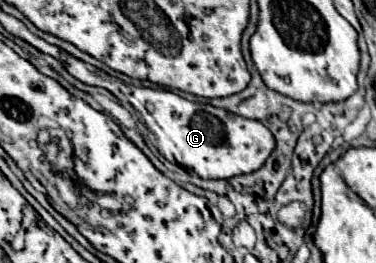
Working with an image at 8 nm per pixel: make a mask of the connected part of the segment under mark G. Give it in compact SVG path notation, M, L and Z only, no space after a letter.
M67 53L67 71L77 77L81 83L103 87L111 91L119 101L127 101L133 105L137 113L143 113L141 121L149 127L149 131L157 137L159 153L189 171L195 171L201 179L231 179L235 175L257 171L275 147L275 139L271 131L255 121L241 115L235 115L225 109L217 109L209 103L193 103L179 97L173 91L164 88L151 89L143 86L130 86L117 77L107 75L105 71L75 59Z

